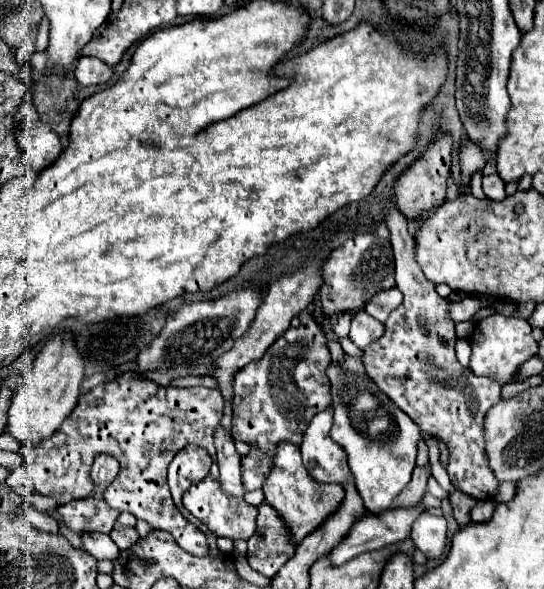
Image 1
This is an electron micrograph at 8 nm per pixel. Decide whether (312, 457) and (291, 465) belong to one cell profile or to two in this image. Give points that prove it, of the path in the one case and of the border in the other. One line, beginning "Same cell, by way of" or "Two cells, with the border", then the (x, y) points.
Two cells, with the border (300, 446), (303, 464), (317, 482), (344, 485)

